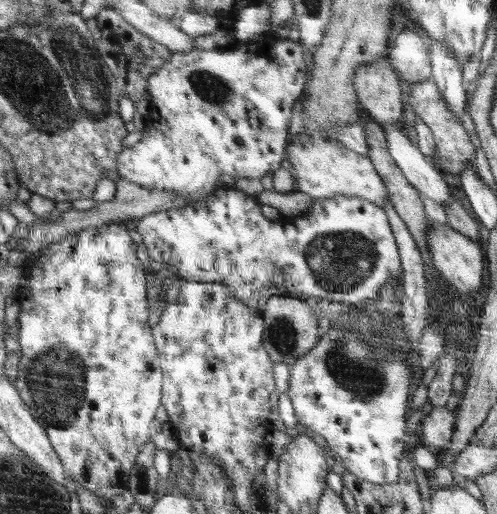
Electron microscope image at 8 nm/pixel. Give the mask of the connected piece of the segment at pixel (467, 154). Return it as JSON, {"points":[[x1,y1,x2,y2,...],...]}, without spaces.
{"points":[[431,78,424,80,423,83,414,84,414,86,408,89,408,94,412,110,434,133,435,146,438,149,438,168,460,177,464,168,469,163,472,163,474,156,476,156,476,150,474,150,474,146,472,146,470,141,469,132,462,127,458,115,452,112,443,93,439,91,438,85]]}

